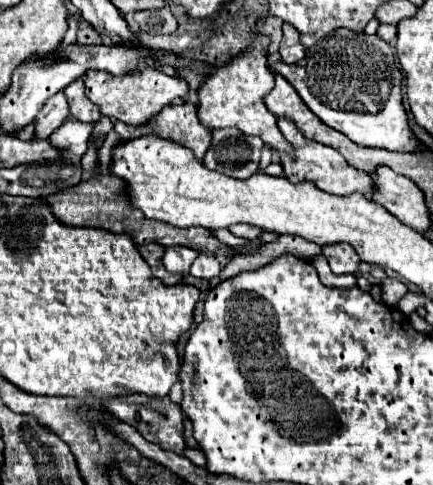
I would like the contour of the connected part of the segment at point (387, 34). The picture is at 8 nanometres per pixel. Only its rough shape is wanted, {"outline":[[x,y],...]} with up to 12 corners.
{"outline":[[380,25],[377,35],[388,44],[397,40],[397,27]]}

